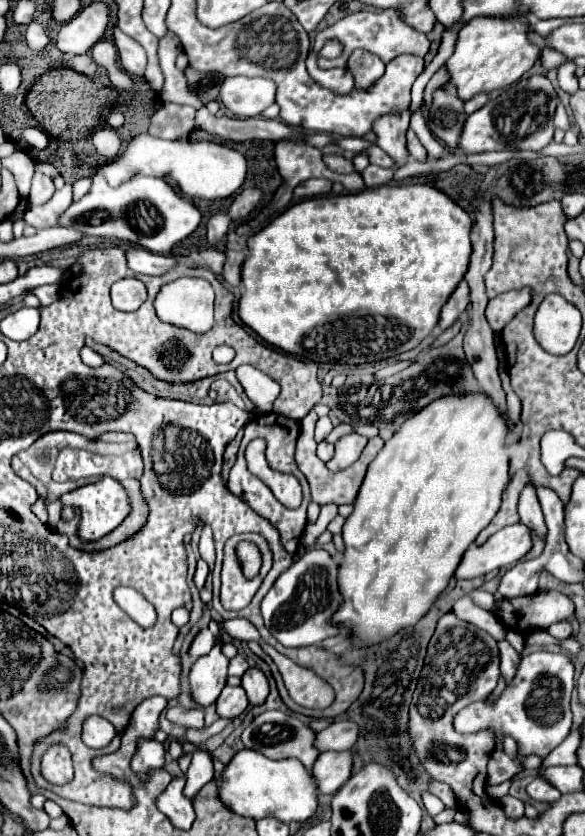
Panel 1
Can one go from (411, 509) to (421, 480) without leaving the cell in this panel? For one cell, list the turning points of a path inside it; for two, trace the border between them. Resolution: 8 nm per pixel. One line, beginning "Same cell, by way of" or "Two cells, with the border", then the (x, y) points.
Same cell, by way of (407, 503)

